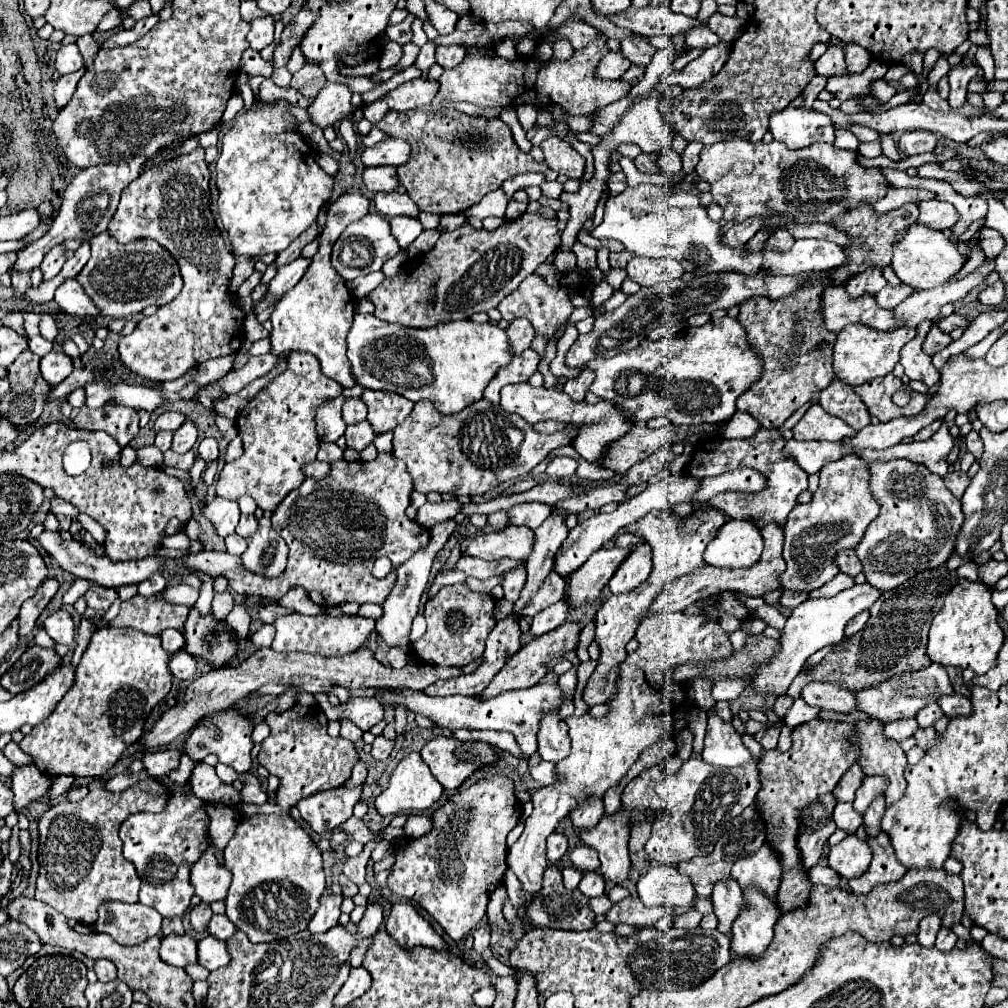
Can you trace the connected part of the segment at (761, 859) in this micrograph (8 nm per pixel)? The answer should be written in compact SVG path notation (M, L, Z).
M763 843L761 849L757 849L757 853L751 853L749 857L735 861L731 873L743 889L747 885L757 885L757 889L761 889L765 895L773 897L773 893L777 893L777 889L779 889L781 859L769 847L769 843Z

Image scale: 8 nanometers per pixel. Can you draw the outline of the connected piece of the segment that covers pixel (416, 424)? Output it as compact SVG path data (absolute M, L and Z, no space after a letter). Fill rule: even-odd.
M421 399L415 403L409 417L393 431L393 455L405 461L415 491L483 495L503 481L527 475L535 465L545 461L551 451L571 445L577 437L577 429L579 425L567 423L563 433L541 435L535 433L525 419L515 413L505 413L501 405L487 403L485 399L467 405L453 417L437 413L429 399ZM479 421L483 423L483 433L487 437L487 457L479 455L479 445L473 447Z

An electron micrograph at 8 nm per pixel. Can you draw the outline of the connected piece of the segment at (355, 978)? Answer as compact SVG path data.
M365 967L351 969L347 983L335 995L335 1005L337 1007L351 1005L357 997L361 997L369 989L369 985L371 985L371 977L369 977L369 971L365 971Z

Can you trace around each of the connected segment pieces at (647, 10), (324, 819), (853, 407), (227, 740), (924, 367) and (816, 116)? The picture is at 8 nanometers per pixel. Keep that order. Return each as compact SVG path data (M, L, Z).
M647 5L641 9L625 9L625 13L617 13L617 17L607 17L613 25L629 29L639 35L667 35L673 37L677 33L687 33L693 25L699 25L699 19L683 17L679 13L673 13L667 5Z
M337 787L315 793L305 801L297 803L303 821L315 833L329 833L345 823L353 815L353 805L361 797L361 787Z
M833 379L831 385L821 391L819 403L829 415L841 417L847 425L851 425L857 431L867 427L871 421L865 403L857 397L853 387L845 385L841 379Z
M233 707L225 709L225 711L211 713L207 719L197 721L195 727L189 731L189 735L185 739L185 753L193 761L203 761L209 753L215 753L219 763L233 767L237 773L247 773L251 769L251 755L249 753L253 749L253 741L251 741L253 727L255 727L253 719L241 715Z
M923 321L917 327L917 337L913 341L909 341L903 349L901 349L901 365L905 367L905 375L909 379L919 379L925 385L933 387L939 383L939 371L933 367L931 357L927 353L923 353L921 345L925 341L925 335L931 329L931 321Z
M789 105L781 113L773 113L769 119L769 131L773 133L773 139L785 143L787 149L801 149L817 141L835 141L831 119L809 107Z

